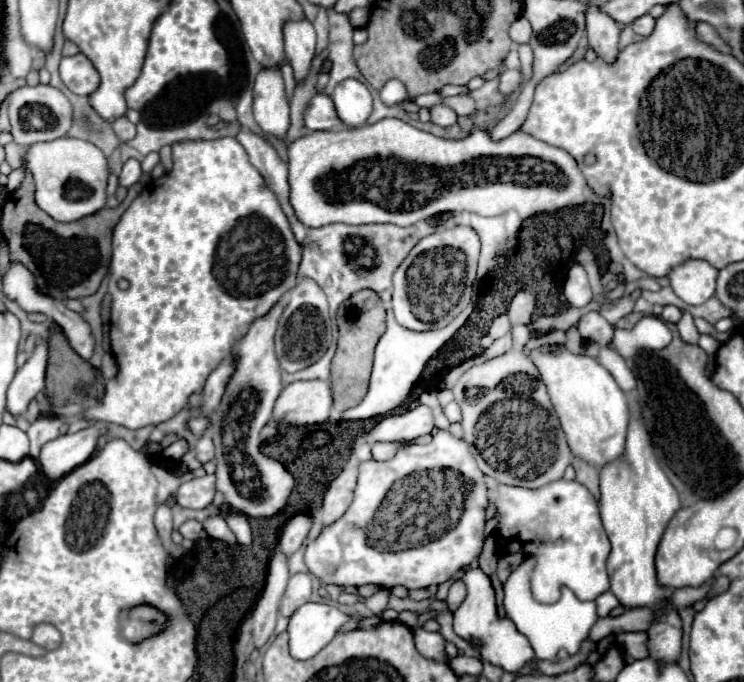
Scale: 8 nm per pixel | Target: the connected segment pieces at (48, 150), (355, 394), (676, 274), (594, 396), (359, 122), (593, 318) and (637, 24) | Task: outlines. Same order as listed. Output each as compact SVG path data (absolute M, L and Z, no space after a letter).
M68 136L50 140L50 142L36 142L26 148L24 162L26 162L26 170L34 176L34 182L36 182L36 204L46 214L50 214L54 220L74 222L74 220L80 220L80 218L104 208L104 204L106 204L104 188L106 188L106 178L108 178L108 162L106 162L106 156L102 154L102 150L98 146L94 146L92 142L80 140L80 138L68 138Z
M364 290L350 296L340 308L338 308L338 350L332 358L332 392L334 392L334 408L336 410L348 410L366 396L368 392L368 380L372 372L372 356L374 348L384 334L386 328L386 310L382 306L382 300L376 292Z
M688 260L680 268L674 268L668 278L672 290L686 304L704 304L716 292L718 270L704 260Z
M542 344L530 352L530 360L548 388L550 402L558 414L572 454L602 468L624 450L628 428L628 400L612 374L592 356L572 354L566 344Z
M350 78L340 82L334 90L332 102L334 102L338 118L350 128L360 128L370 118L372 98L368 88L358 80Z
M588 312L586 316L580 318L578 330L584 340L594 340L600 346L606 346L612 340L612 326L600 316L600 312Z
M644 14L644 16L640 16L640 20L634 20L630 26L634 28L634 32L638 32L642 36L648 36L654 30L654 22L656 20L650 14Z

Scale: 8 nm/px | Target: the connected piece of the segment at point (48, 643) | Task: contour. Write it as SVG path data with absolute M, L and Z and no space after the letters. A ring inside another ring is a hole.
M38 624L34 628L32 642L46 648L46 650L54 650L60 646L60 632L52 624Z

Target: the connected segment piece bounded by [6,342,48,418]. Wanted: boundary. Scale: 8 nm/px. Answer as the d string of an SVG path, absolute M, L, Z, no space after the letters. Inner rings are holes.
M42 342L28 362L18 368L12 384L8 386L8 404L6 410L16 418L26 412L28 404L44 388L44 372L48 362L48 344Z

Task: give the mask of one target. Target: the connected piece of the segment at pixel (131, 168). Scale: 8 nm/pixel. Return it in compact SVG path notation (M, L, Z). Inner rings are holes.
M128 160L128 162L122 166L122 172L120 172L120 186L130 188L132 184L138 182L140 176L142 176L140 162L138 162L138 160Z

